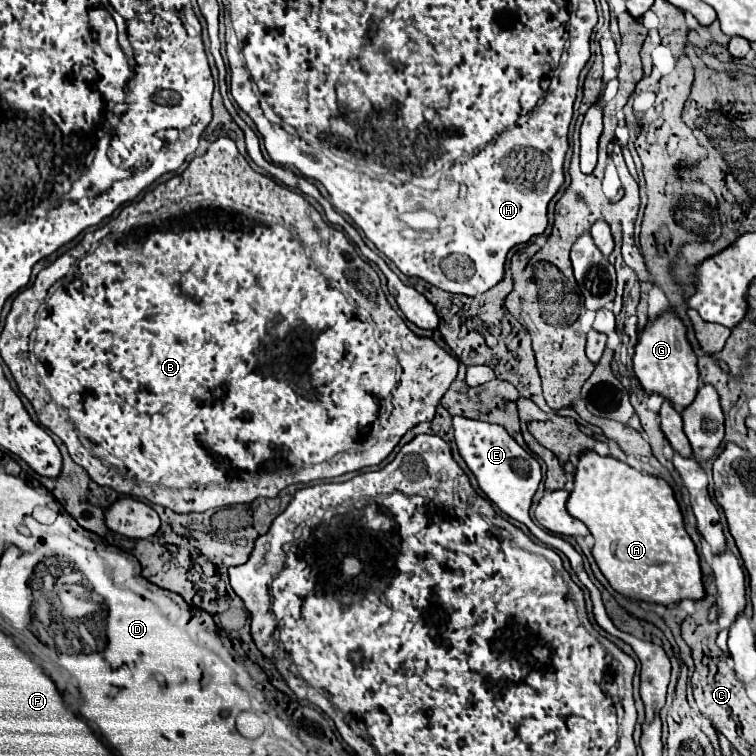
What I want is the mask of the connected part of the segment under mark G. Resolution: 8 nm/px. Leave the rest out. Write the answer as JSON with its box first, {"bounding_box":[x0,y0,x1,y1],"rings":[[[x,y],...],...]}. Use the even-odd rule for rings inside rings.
{"bounding_box":[634,312,700,412],"rings":[[[666,312],[640,330],[634,352],[634,374],[648,394],[656,392],[664,396],[678,412],[692,404],[700,388],[696,356],[686,340],[686,326],[680,322],[676,314]]]}

